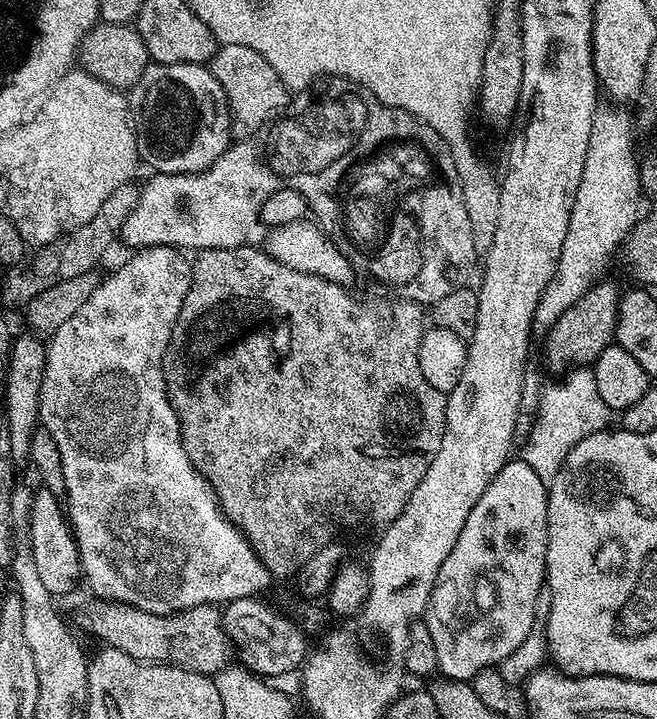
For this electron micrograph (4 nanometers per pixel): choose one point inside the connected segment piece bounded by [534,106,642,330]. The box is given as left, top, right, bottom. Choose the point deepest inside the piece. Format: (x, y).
(607, 206)

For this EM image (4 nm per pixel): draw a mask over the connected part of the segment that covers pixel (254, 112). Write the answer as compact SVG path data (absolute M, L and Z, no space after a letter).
M220 44L206 67L212 71L214 78L218 78L226 94L233 137L243 138L254 134L254 130L267 124L277 113L288 106L290 90L284 85L282 78L274 74L274 66L270 66L270 62L262 58L262 54L250 50L250 46Z

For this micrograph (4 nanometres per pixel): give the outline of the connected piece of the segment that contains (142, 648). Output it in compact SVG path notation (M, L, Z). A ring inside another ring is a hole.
M88 598L76 608L76 624L84 632L93 632L101 645L122 650L130 658L146 664L169 664L182 670L212 676L229 667L234 649L220 621L221 609L211 604L194 606L172 616L150 614L129 604L115 604L113 600Z

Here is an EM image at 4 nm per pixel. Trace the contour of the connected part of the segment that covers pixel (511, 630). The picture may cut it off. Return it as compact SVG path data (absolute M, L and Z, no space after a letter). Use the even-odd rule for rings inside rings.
M523 458L509 459L508 463L494 474L490 486L474 502L474 510L470 510L470 518L466 518L466 526L462 526L462 534L458 534L458 542L454 542L454 550L446 554L446 562L442 562L442 570L438 570L438 578L434 582L434 590L428 599L426 609L426 619L430 638L434 638L434 650L438 650L438 669L447 679L471 681L472 677L484 668L496 668L500 666L507 656L512 656L528 640L528 635L532 632L532 627L536 624L536 603L541 600L542 593L546 588L546 573L548 563L546 562L546 550L548 549L548 484L526 466Z

